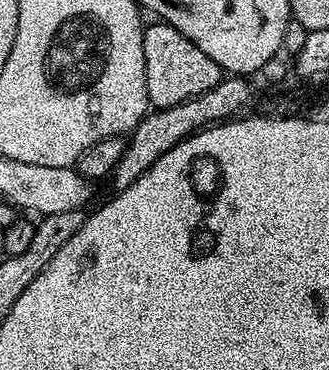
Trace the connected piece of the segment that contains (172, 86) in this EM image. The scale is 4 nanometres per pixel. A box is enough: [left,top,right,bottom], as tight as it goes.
[143,22,225,109]

